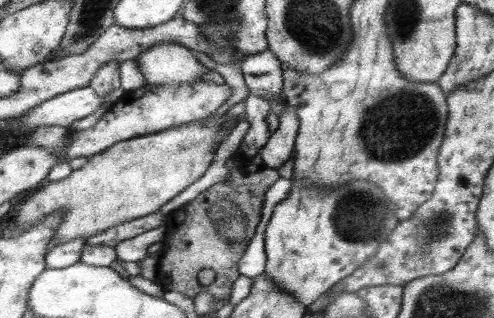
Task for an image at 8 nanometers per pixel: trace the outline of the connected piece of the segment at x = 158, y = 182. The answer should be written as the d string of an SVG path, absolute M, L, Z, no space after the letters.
M229 114L222 117L211 116L209 119L199 122L184 124L160 133L115 144L114 147L91 158L83 168L76 169L65 180L47 182L35 191L37 194L19 212L19 227L26 231L35 228L35 226L43 224L51 213L61 211L64 216L63 223L56 230L56 237L52 243L52 247L56 247L75 239L101 234L119 224L161 211L170 200L177 198L177 195L201 180L209 172L211 165L215 162L217 149L220 147L218 136L226 128L228 122L230 122Z

